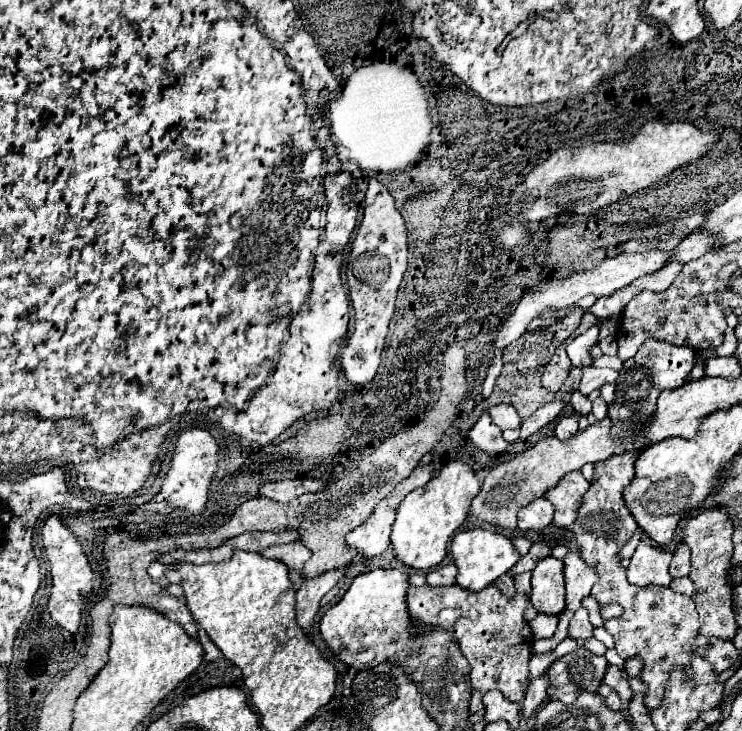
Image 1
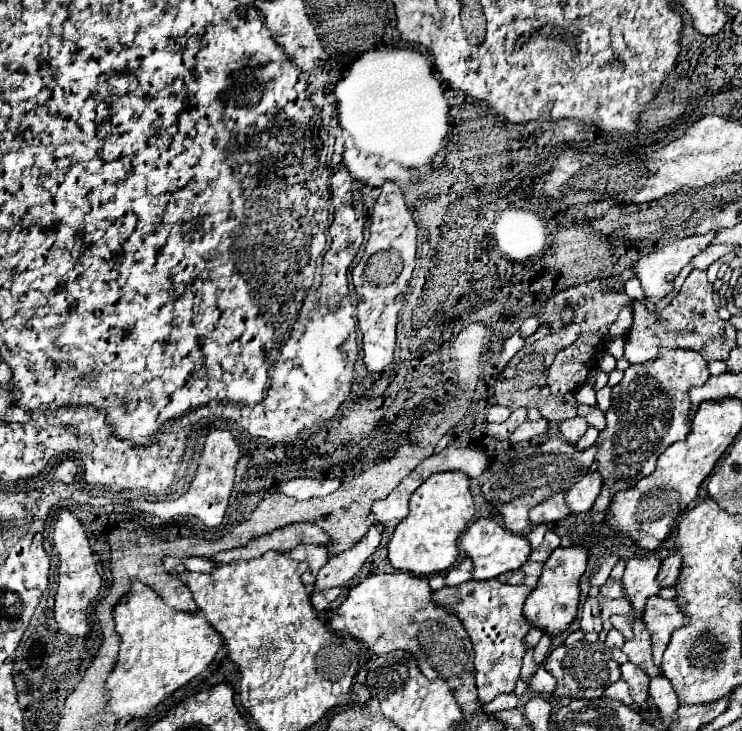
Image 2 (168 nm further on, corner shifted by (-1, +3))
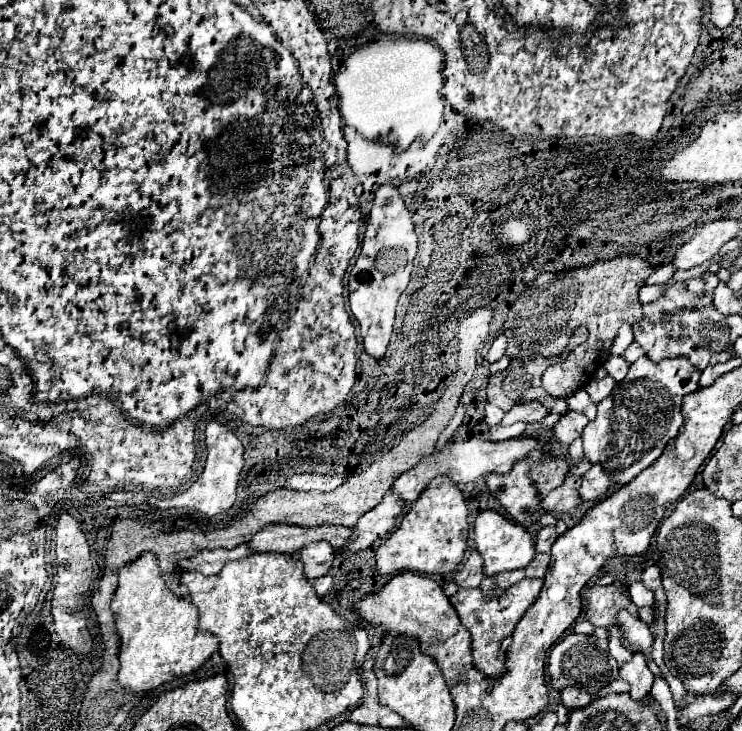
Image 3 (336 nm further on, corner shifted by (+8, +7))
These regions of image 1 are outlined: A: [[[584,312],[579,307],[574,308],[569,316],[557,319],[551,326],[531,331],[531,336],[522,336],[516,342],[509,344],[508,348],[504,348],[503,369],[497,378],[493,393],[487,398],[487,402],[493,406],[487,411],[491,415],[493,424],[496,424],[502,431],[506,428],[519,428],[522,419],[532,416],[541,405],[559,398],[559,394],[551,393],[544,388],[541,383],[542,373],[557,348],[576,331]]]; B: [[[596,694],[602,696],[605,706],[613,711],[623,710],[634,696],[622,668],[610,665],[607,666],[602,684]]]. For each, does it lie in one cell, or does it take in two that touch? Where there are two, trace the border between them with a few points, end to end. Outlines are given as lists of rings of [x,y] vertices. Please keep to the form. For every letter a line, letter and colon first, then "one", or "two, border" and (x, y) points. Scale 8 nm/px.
A: two, border (493, 406), (499, 402), (508, 403), (522, 418)
B: two, border (602, 683), (606, 683), (619, 696), (624, 706)

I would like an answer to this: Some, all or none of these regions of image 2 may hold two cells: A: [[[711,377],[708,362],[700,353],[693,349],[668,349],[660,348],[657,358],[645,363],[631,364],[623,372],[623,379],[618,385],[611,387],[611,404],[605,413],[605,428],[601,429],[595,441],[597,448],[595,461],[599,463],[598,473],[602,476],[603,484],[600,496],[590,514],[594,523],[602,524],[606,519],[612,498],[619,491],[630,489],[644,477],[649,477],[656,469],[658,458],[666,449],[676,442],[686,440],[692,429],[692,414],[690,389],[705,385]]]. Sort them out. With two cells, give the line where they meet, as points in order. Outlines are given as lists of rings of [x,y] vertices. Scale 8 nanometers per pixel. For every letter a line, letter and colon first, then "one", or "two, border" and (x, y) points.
A: one

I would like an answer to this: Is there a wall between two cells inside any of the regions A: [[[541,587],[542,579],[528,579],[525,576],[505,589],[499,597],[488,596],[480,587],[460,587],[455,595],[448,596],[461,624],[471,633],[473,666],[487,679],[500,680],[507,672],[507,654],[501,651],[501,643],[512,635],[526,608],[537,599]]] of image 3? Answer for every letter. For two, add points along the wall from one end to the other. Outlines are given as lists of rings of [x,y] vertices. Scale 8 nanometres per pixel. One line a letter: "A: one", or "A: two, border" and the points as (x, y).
A: one

